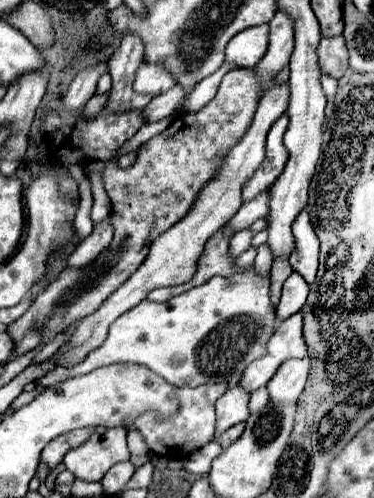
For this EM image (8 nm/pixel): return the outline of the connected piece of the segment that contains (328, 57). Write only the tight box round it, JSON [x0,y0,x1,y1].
[317,35,347,79]

